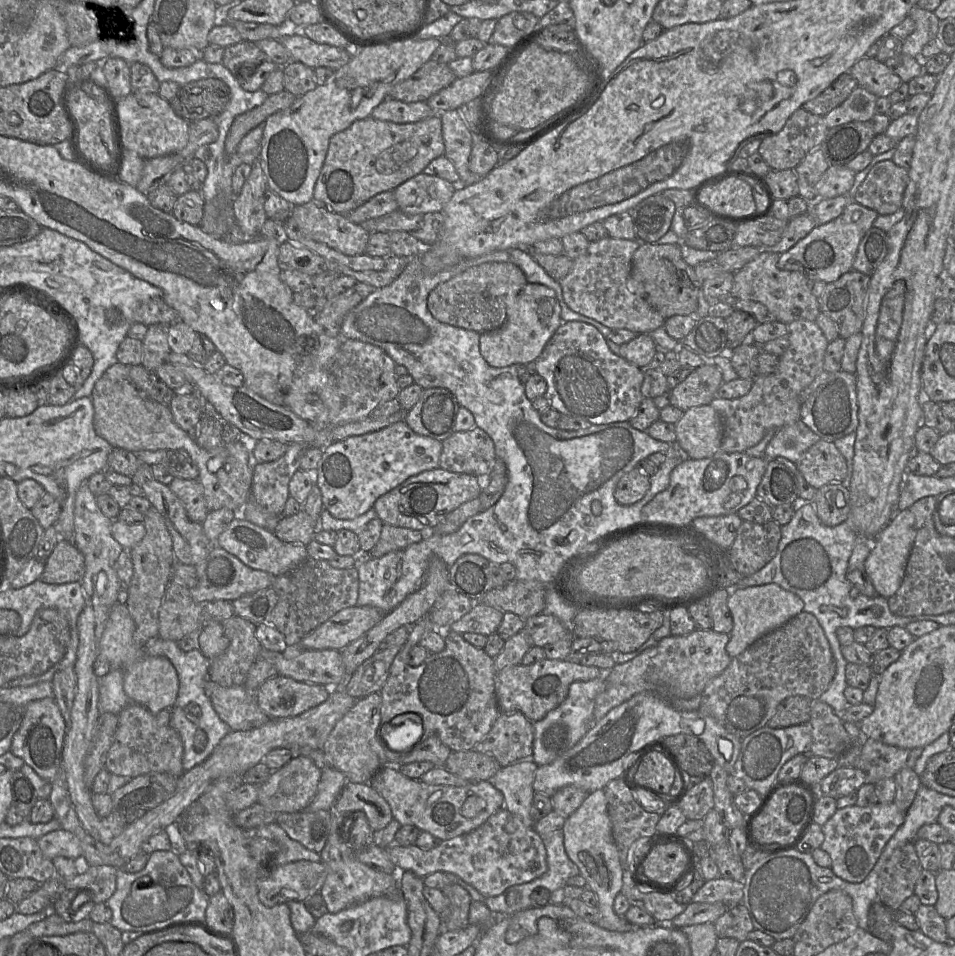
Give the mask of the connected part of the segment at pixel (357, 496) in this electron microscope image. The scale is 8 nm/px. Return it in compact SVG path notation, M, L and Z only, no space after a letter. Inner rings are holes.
M405 419L381 430L326 444L316 472L324 508L336 519L352 520L406 479L439 467L442 441L415 433Z

